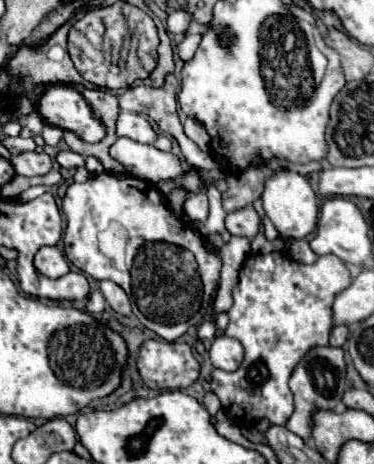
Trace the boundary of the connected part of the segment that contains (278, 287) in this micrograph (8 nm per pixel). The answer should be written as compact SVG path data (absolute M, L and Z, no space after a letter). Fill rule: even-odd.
M273 251L273 253L253 253L245 259L237 285L233 287L233 307L229 309L229 325L225 335L235 337L245 347L245 359L233 373L225 373L223 369L211 371L211 389L221 399L227 415L237 425L247 425L247 421L269 419L273 425L285 425L293 415L293 393L289 389L289 377L299 363L299 359L315 345L327 345L329 333L333 327L331 321L331 305L337 293L349 287L351 275L347 265L333 255L323 255L315 263L305 265L287 259L287 255Z

